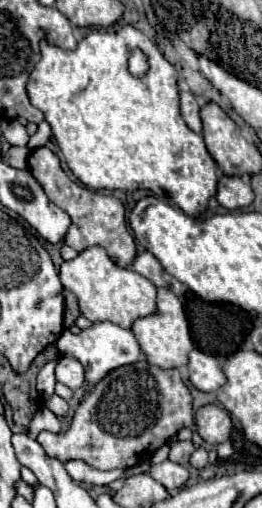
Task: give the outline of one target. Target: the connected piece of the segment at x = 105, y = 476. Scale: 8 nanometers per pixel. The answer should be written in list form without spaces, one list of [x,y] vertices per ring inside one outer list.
[[[68,460],[64,462],[68,474],[76,480],[76,482],[88,482],[88,484],[110,484],[114,480],[118,480],[122,476],[122,470],[108,470],[108,472],[102,472],[102,470],[96,470],[96,468],[90,468],[86,462],[82,460]]]

